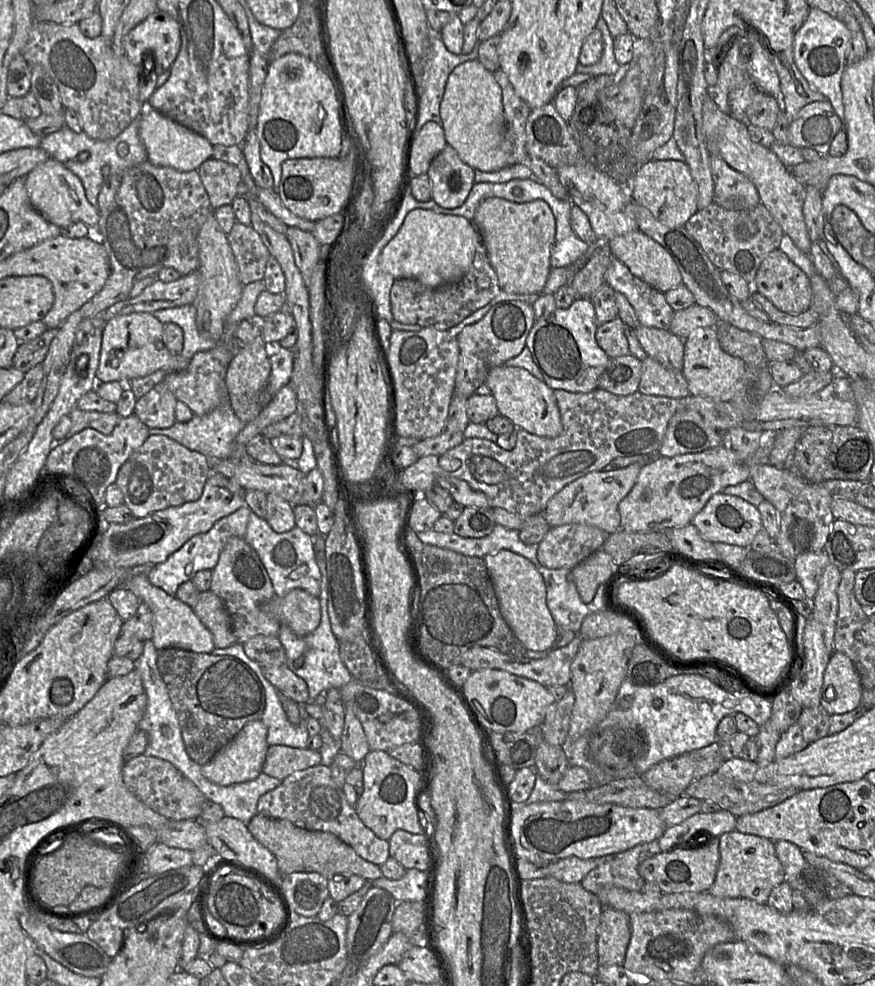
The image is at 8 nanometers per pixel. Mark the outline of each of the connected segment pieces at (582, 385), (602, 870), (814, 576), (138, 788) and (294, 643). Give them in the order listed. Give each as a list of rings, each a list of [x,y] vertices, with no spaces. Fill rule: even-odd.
[[[577,298],[568,308],[557,308],[548,317],[535,321],[526,339],[526,347],[548,387],[576,393],[598,389],[599,378],[610,361],[596,342],[598,325],[592,302],[582,298]]]
[[[658,840],[639,844],[624,852],[595,858],[597,866],[580,882],[587,891],[598,895],[604,887],[618,887],[639,892],[645,880],[638,872],[639,865],[662,852]]]
[[[824,550],[804,552],[794,559],[796,580],[802,585],[806,599],[814,598],[819,579],[829,563],[829,557]]]
[[[144,754],[125,762],[122,778],[126,787],[145,805],[170,821],[198,819],[207,798],[169,761]]]
[[[319,598],[321,609],[321,621],[319,626],[309,635],[299,637],[286,625],[281,625],[278,638],[286,653],[286,664],[291,671],[302,678],[308,686],[309,702],[314,702],[317,695],[331,688],[340,689],[353,679],[353,676],[344,665],[340,657],[339,643],[332,632],[329,616],[327,616],[325,600]],[[304,657],[304,664],[295,667],[294,661]]]

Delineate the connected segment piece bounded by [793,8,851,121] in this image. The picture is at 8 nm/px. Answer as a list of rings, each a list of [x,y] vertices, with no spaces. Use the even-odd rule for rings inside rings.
[[[810,8],[793,42],[793,57],[797,68],[809,85],[826,97],[841,121],[844,118],[841,79],[847,66],[850,39],[851,32],[842,21],[818,8]]]

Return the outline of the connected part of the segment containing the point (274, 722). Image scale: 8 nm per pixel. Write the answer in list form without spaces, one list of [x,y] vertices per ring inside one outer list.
[[[265,678],[265,709],[261,721],[267,726],[267,744],[285,745],[292,748],[307,748],[310,735],[306,720],[293,725],[287,718],[278,697],[278,690]]]

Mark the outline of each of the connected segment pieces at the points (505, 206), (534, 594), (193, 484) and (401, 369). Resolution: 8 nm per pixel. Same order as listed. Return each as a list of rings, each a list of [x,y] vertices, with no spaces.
[[[490,197],[479,204],[473,223],[486,247],[500,289],[507,293],[541,294],[552,269],[551,249],[556,237],[555,216],[547,202],[537,199],[527,203],[515,203],[499,197]]]
[[[503,549],[484,557],[500,613],[516,638],[527,649],[548,651],[555,639],[557,626],[546,604],[546,587],[542,575],[525,557]]]
[[[150,435],[122,464],[115,484],[121,490],[123,503],[131,510],[134,518],[143,518],[155,511],[199,499],[203,493],[204,485],[211,474],[212,462],[203,454],[191,451],[166,436]]]
[[[424,327],[418,331],[392,330],[388,359],[396,387],[398,437],[434,438],[445,429],[454,396],[459,345],[446,331]]]

